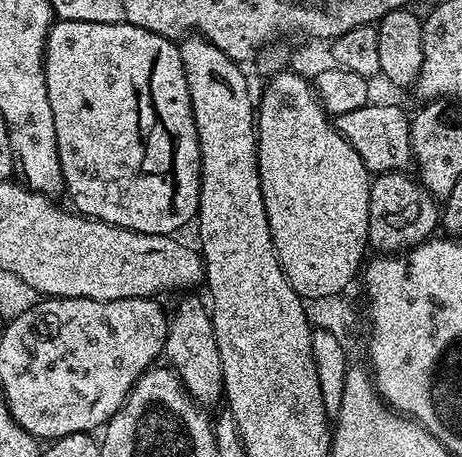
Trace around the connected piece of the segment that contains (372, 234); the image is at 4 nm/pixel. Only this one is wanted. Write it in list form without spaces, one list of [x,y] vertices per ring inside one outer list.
[[[407,171],[381,172],[372,180],[368,211],[368,242],[376,254],[403,254],[433,239],[432,232],[442,220],[437,197],[424,189],[419,179],[408,177]]]

